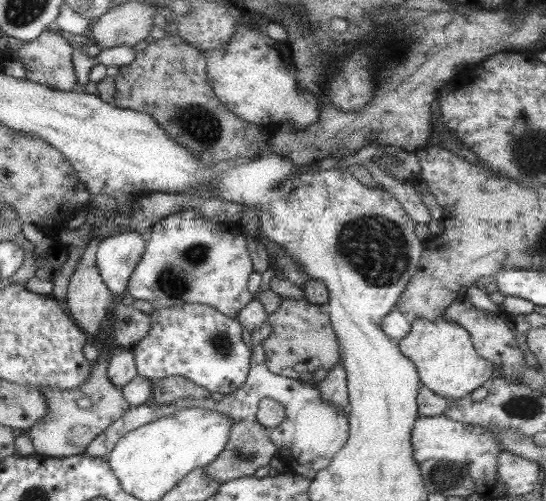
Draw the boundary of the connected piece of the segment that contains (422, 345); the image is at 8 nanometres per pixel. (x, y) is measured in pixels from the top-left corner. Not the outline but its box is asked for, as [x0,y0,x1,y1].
[396,316,493,400]

